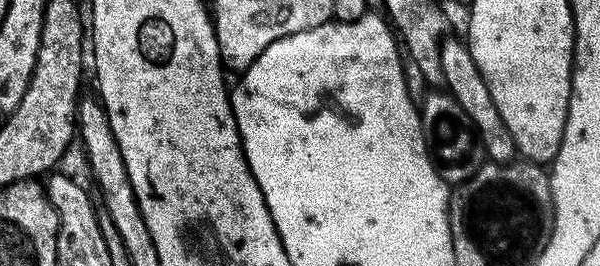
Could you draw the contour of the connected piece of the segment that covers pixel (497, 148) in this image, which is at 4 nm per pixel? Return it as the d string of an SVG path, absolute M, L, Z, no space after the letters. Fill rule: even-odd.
M445 39L441 48L441 62L445 81L445 89L460 104L467 119L486 149L486 157L492 162L515 161L518 149L512 140L512 132L504 124L500 112L496 112L496 104L492 104L492 92L488 92L488 84L484 84L484 76L480 76L477 57L460 41Z

